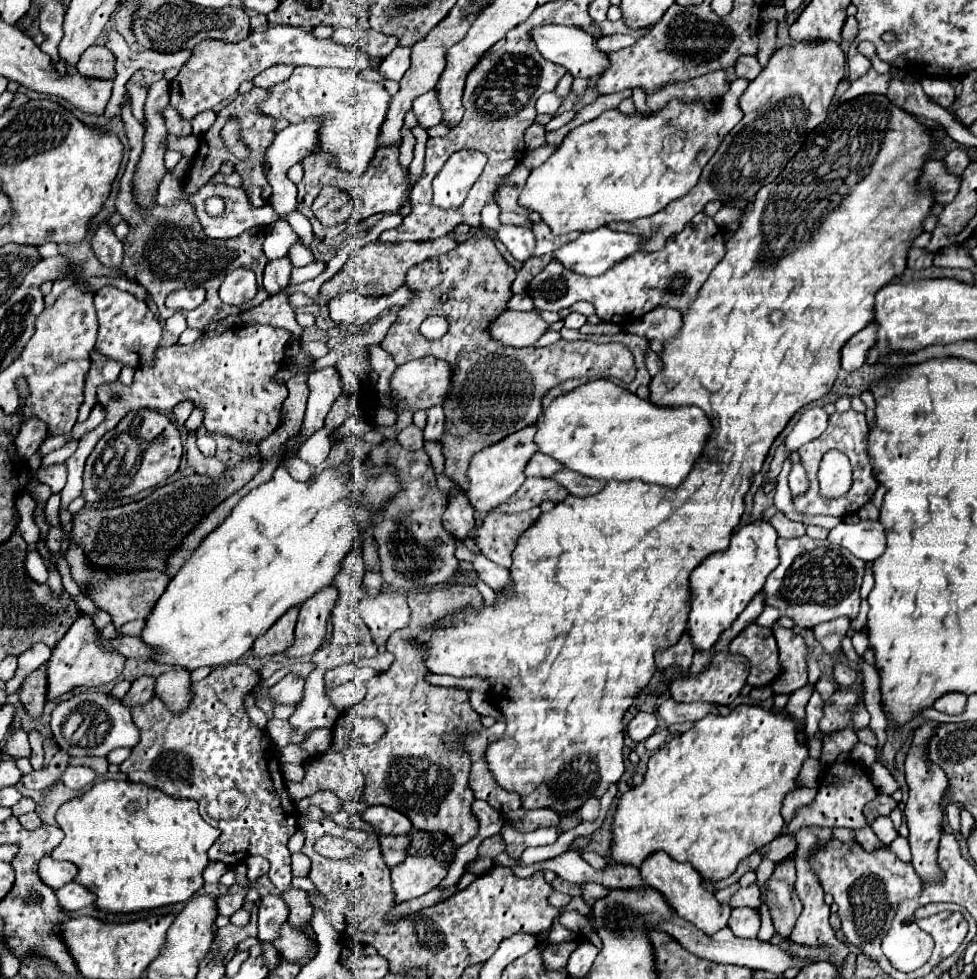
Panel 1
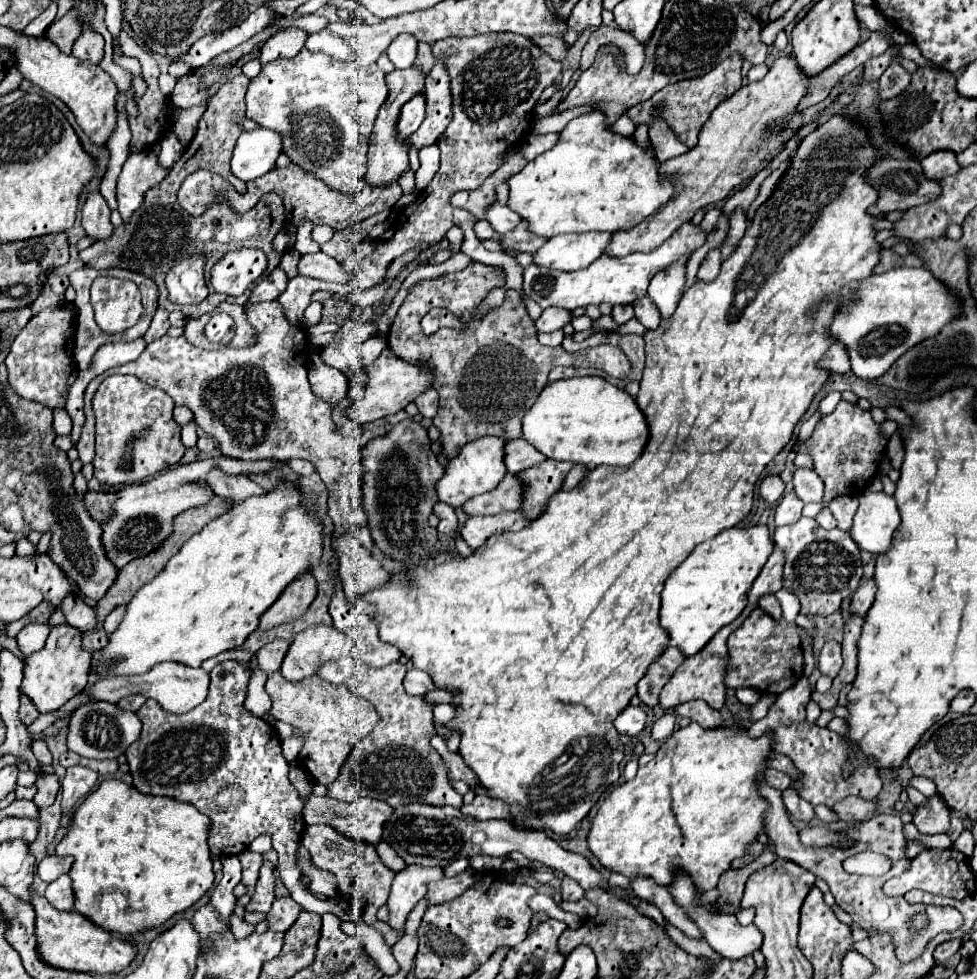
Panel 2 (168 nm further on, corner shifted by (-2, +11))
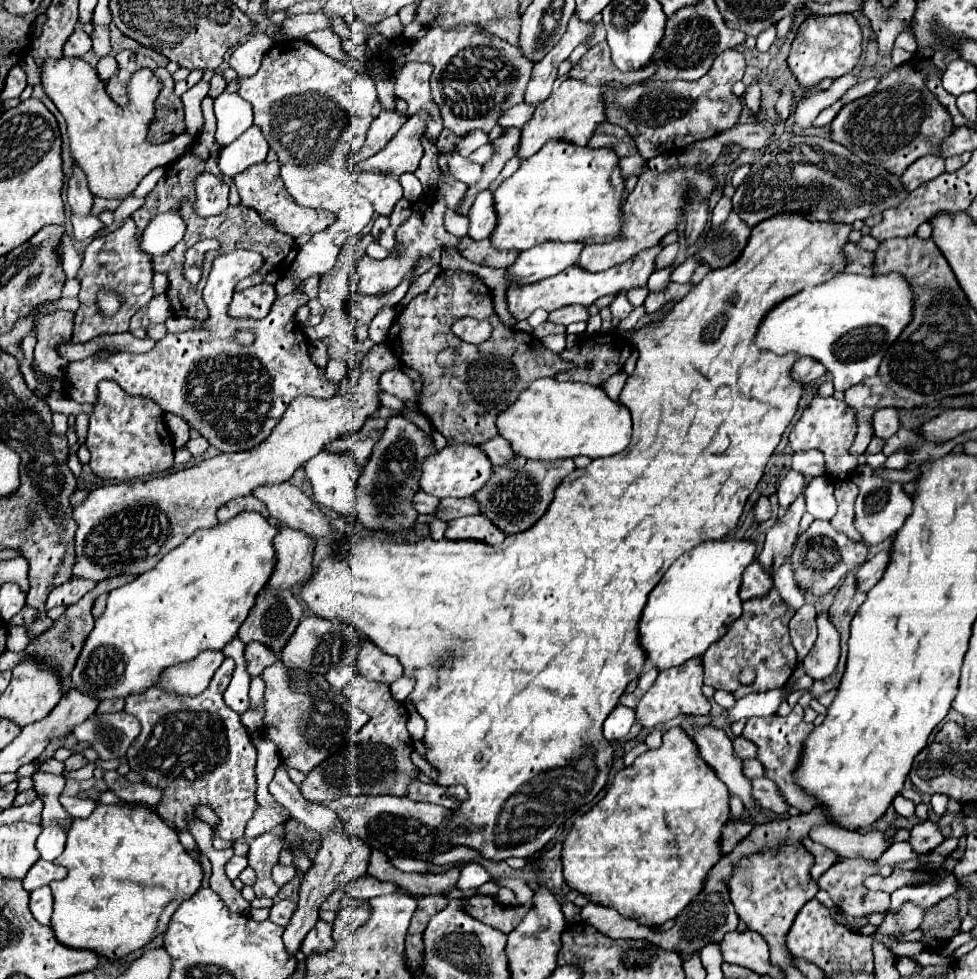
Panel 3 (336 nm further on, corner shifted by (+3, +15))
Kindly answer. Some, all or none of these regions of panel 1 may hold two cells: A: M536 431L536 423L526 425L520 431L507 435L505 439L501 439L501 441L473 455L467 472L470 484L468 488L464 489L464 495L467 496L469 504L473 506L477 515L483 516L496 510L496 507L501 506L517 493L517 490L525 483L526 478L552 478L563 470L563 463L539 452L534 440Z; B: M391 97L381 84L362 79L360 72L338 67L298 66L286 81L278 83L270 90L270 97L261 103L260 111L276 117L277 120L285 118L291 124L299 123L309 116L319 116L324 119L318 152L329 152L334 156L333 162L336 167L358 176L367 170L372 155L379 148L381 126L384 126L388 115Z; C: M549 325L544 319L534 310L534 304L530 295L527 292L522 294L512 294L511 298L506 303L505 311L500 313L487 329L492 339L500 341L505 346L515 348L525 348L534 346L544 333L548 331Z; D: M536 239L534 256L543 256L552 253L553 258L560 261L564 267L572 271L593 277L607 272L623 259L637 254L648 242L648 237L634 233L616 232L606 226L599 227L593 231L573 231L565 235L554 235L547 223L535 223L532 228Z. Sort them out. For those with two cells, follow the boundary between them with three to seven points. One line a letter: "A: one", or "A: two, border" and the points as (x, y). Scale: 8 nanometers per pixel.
A: two, border (538, 452), (528, 461), (524, 469), (526, 477)
B: one
C: two, border (505, 308), (519, 310), (533, 310)
D: two, border (582, 232), (573, 240), (551, 252)

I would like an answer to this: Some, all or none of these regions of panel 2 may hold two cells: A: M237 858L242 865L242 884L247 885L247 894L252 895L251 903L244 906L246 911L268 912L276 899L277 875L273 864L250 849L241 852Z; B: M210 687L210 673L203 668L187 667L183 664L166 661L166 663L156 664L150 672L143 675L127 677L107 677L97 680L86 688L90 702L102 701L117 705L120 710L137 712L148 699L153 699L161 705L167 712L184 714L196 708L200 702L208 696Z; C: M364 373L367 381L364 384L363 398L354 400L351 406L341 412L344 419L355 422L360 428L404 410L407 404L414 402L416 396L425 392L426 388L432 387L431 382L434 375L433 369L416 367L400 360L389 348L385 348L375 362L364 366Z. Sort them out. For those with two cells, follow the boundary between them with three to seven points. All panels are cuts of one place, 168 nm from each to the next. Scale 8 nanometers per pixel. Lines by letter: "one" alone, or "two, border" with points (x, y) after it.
A: two, border (264, 861), (260, 865), (257, 878), (253, 884), (252, 895)
B: two, border (148, 698), (141, 694), (126, 695), (117, 704)
C: one

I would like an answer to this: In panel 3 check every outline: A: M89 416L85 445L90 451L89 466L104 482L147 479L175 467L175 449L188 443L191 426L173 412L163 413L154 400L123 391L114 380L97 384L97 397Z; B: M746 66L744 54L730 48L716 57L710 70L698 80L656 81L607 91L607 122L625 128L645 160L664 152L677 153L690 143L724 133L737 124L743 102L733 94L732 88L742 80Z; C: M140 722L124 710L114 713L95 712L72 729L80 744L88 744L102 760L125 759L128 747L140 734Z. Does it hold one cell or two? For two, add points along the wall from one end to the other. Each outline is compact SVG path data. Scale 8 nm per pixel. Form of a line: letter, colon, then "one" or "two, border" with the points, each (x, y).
A: two, border (165, 413), (164, 421), (175, 448)
B: one
C: one

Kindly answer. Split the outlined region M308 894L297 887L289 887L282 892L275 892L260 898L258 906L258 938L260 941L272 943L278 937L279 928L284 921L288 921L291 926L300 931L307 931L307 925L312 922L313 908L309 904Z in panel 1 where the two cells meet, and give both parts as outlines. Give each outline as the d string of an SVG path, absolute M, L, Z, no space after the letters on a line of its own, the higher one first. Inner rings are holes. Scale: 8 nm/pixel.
M292 886L285 891L279 892L279 894L290 910L288 922L291 926L306 932L307 925L312 922L314 908L309 904L308 894L303 889Z
M279 892L260 898L258 906L258 938L260 941L272 943L278 937L279 928L288 921L290 913L285 900Z

